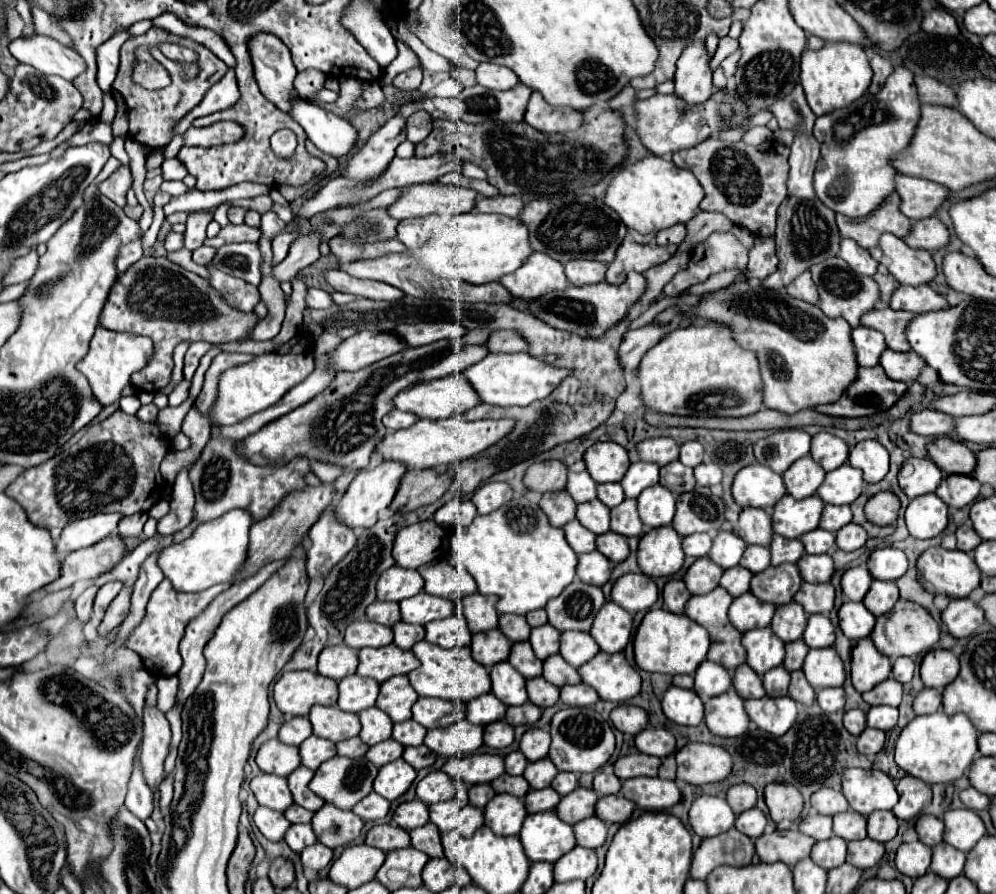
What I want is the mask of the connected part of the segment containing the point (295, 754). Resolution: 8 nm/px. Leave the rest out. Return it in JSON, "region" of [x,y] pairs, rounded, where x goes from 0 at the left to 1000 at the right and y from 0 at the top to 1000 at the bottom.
{"region":[[[274,826],[260,837],[256,852],[264,864],[290,868],[302,855],[302,846],[298,834],[288,834],[288,832],[282,832],[278,826]]]}

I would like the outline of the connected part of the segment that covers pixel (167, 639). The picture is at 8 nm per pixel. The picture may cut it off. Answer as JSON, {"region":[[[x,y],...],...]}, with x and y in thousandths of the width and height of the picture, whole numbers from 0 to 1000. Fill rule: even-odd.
{"region":[[[164,649],[152,671],[150,671],[150,680],[148,680],[148,687],[146,687],[146,694],[132,707],[130,716],[128,716],[128,725],[136,727],[142,736],[144,736],[144,743],[148,747],[148,752],[156,758],[162,758],[162,756],[174,756],[180,752],[182,747],[182,732],[180,732],[180,718],[184,714],[184,707],[186,707],[186,700],[198,691],[198,687],[202,687],[206,682],[206,678],[210,678],[210,673],[222,664],[224,660],[228,660],[232,653],[220,653],[220,655],[214,655],[206,662],[198,662],[198,664],[182,664],[182,662],[176,662],[174,655],[170,653],[170,649]]]}

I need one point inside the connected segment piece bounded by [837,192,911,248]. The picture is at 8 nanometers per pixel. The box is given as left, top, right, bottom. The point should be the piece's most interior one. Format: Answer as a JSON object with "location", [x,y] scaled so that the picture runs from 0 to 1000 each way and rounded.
{"location":[869,258]}

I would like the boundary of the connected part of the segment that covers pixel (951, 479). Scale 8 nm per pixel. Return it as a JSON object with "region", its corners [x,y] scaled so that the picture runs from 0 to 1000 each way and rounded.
{"region":[[[957,530],[957,532],[949,532],[943,541],[943,546],[939,548],[939,553],[951,564],[951,566],[961,566],[967,568],[971,564],[977,564],[983,555],[983,537],[979,537],[977,532],[965,532],[965,530]]]}

